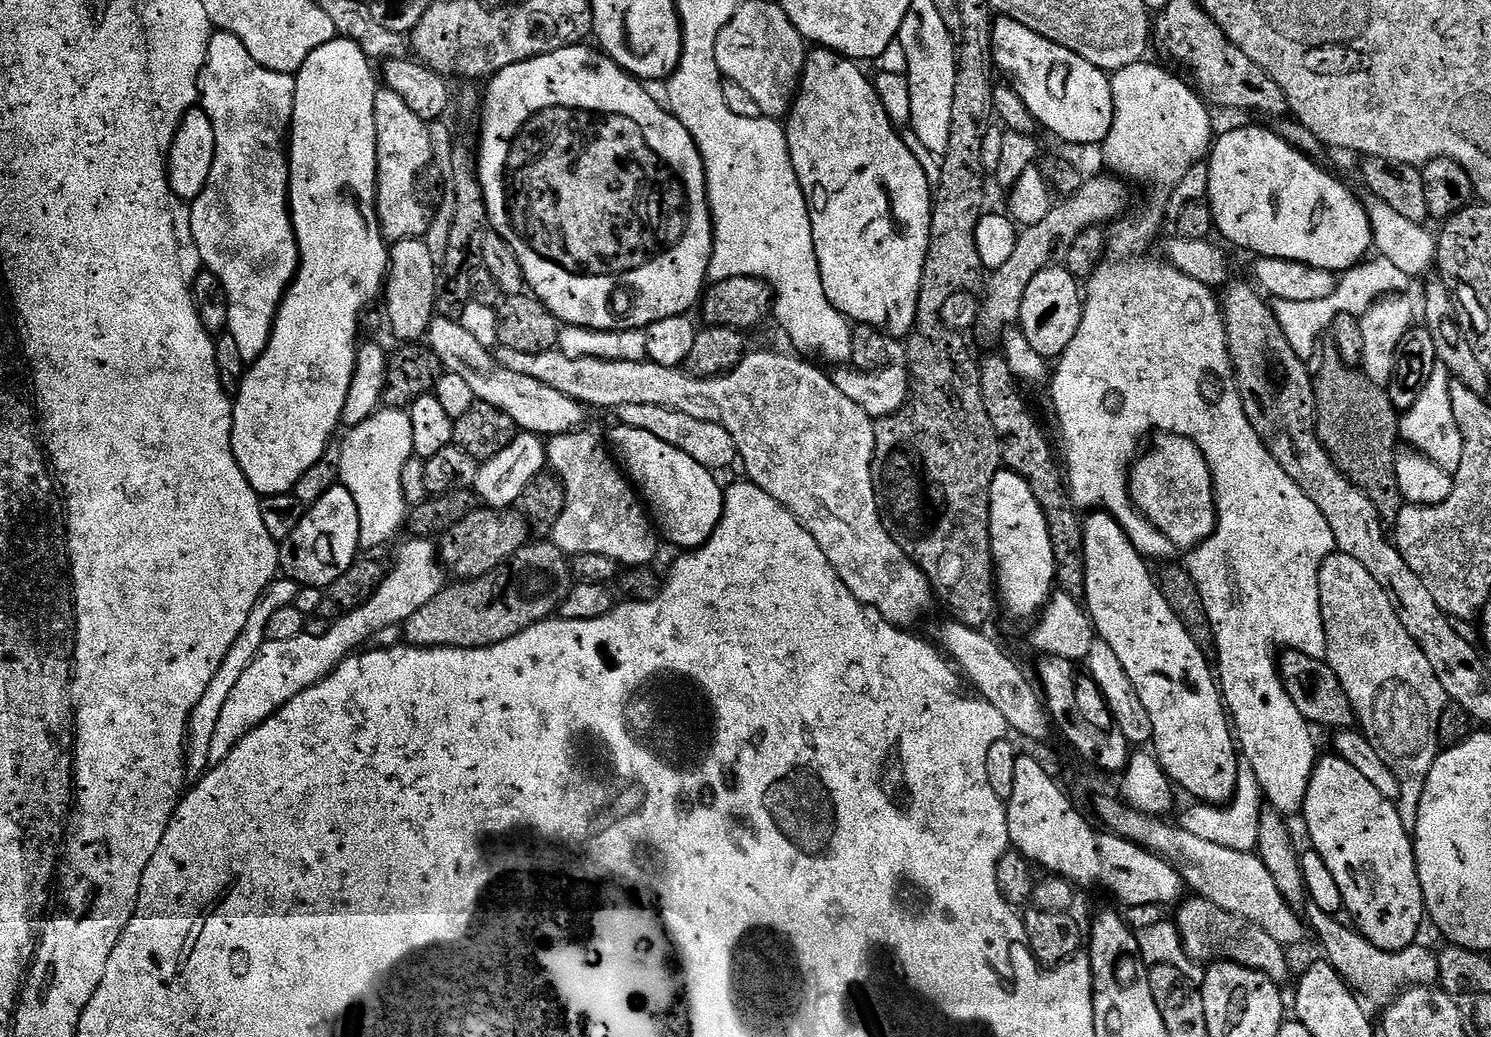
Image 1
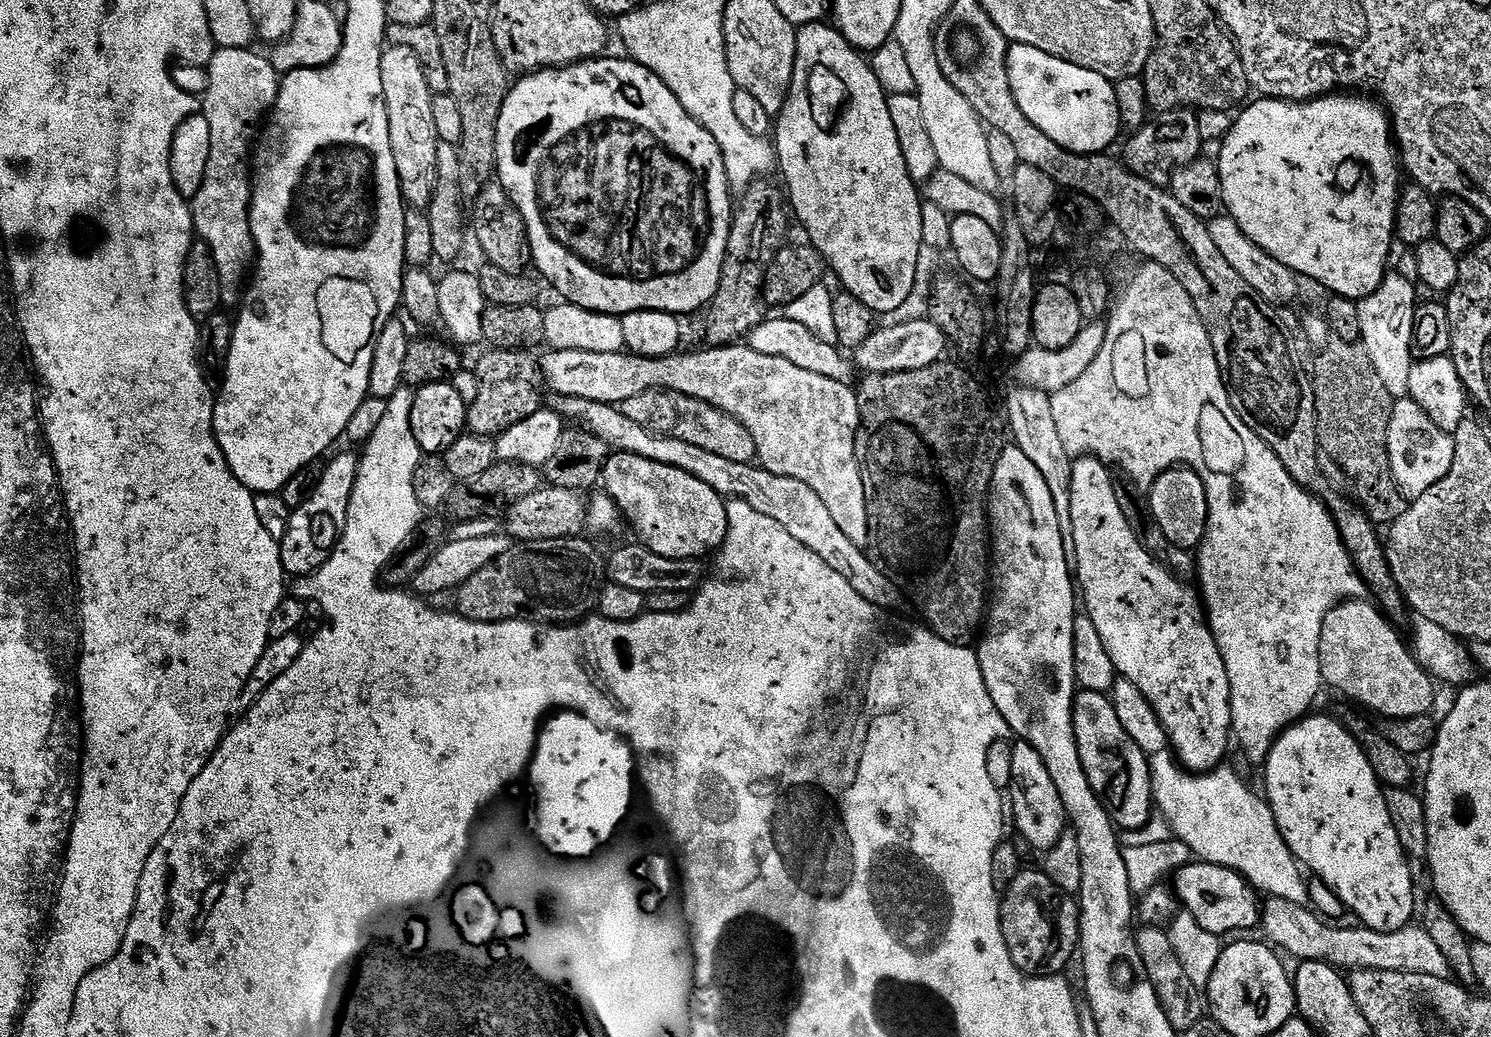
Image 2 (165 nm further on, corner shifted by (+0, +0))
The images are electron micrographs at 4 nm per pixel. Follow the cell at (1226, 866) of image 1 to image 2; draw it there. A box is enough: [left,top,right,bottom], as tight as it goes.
[1262,896,1449,979]

